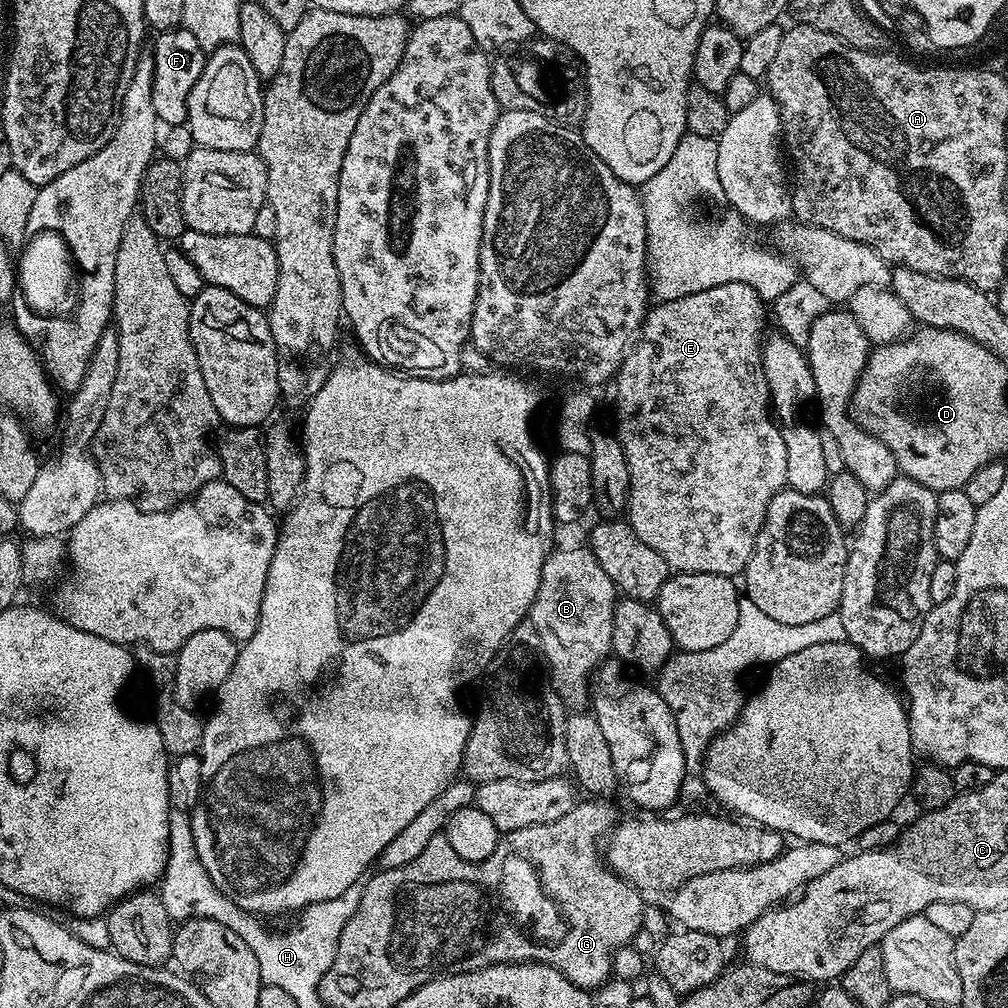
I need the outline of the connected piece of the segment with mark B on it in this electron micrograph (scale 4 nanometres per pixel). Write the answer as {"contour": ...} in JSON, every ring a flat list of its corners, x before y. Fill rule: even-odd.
{"contour":[[587,547,560,548,549,552,542,566,538,594,532,603,530,623,536,627,540,649,544,652,550,683,560,699,572,706,584,706,590,700,590,681,602,661,612,652,612,623,618,599,618,589,610,574,598,566,598,558]]}

